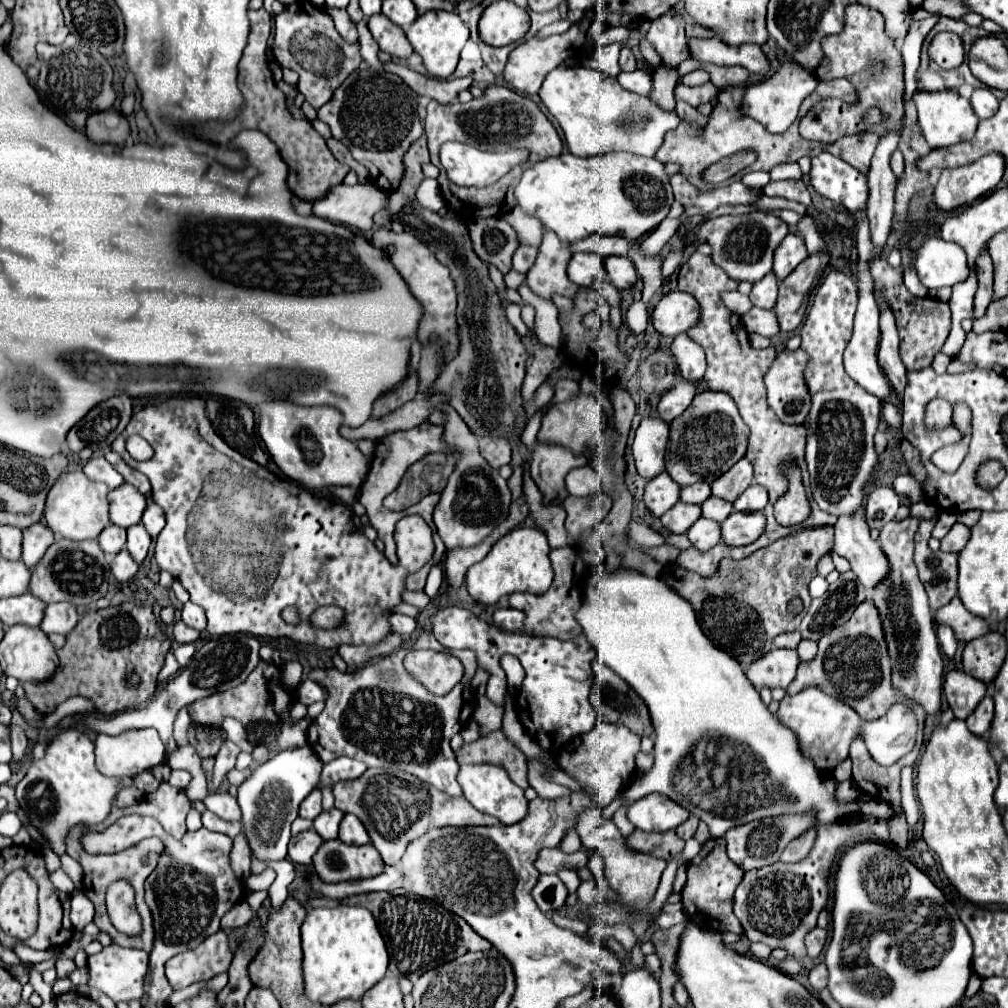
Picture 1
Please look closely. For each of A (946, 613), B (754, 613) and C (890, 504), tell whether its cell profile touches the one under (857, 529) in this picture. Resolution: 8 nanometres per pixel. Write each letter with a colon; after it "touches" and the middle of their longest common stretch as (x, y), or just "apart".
A: apart
B: touches (833, 538)
C: touches (865, 517)

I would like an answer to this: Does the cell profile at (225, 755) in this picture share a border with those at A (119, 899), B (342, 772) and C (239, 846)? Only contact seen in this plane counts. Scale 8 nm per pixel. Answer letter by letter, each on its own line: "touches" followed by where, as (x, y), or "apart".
A: apart
B: apart
C: apart

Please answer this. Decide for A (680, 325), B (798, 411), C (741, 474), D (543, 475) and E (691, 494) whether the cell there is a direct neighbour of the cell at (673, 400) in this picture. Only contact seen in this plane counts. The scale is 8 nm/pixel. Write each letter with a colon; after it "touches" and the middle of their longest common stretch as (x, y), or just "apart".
A: apart
B: apart
C: apart
D: apart
E: apart

